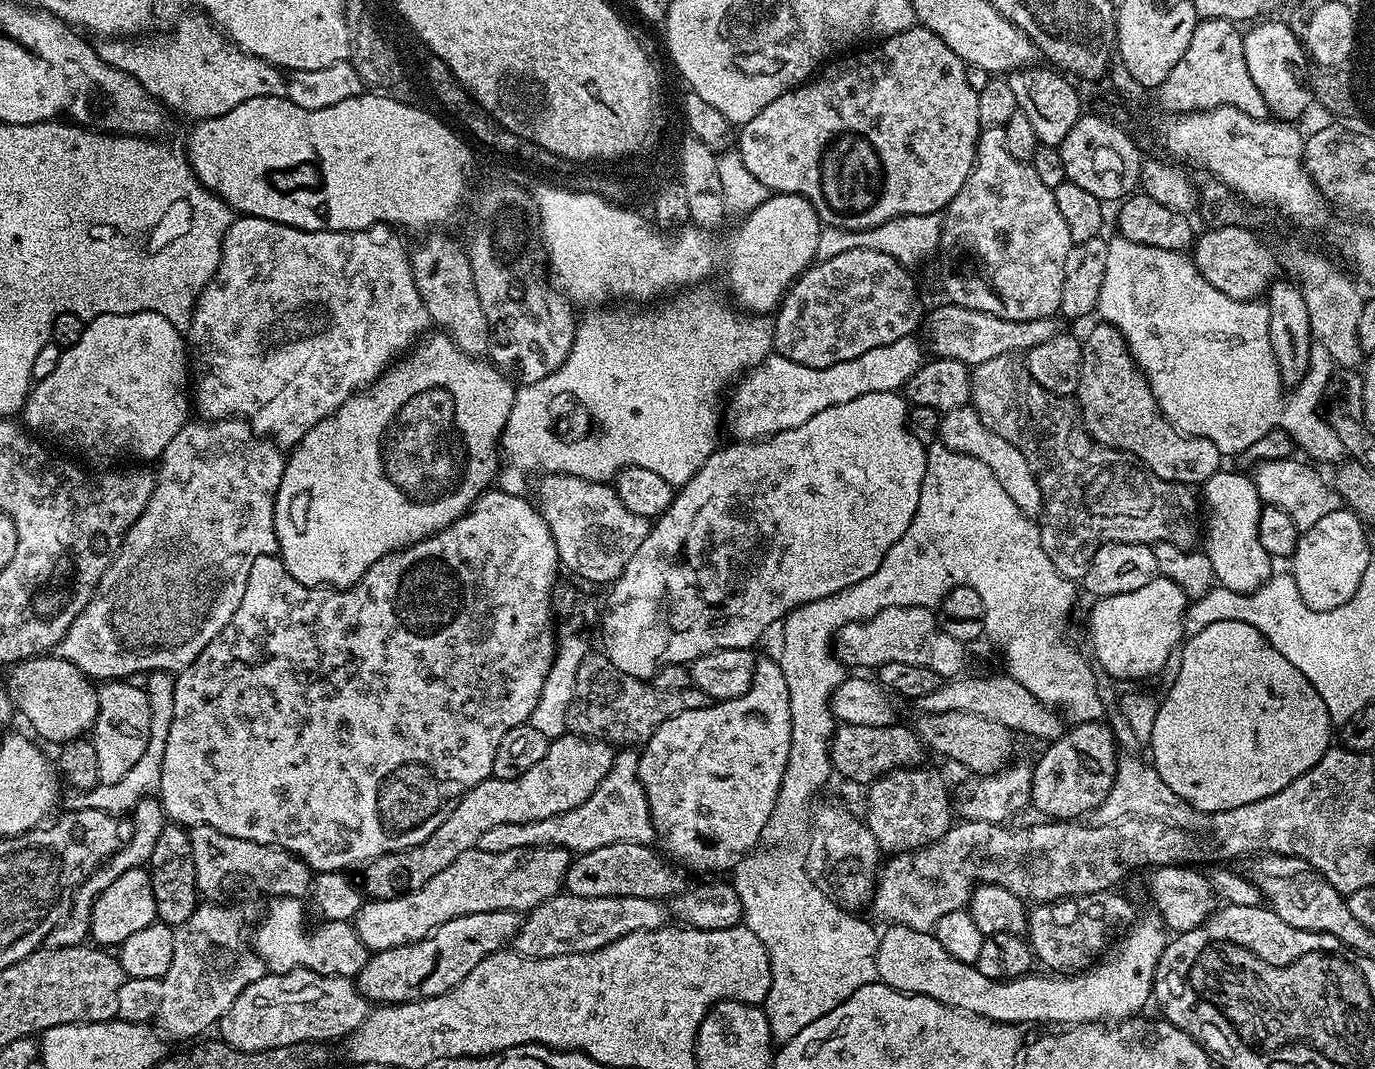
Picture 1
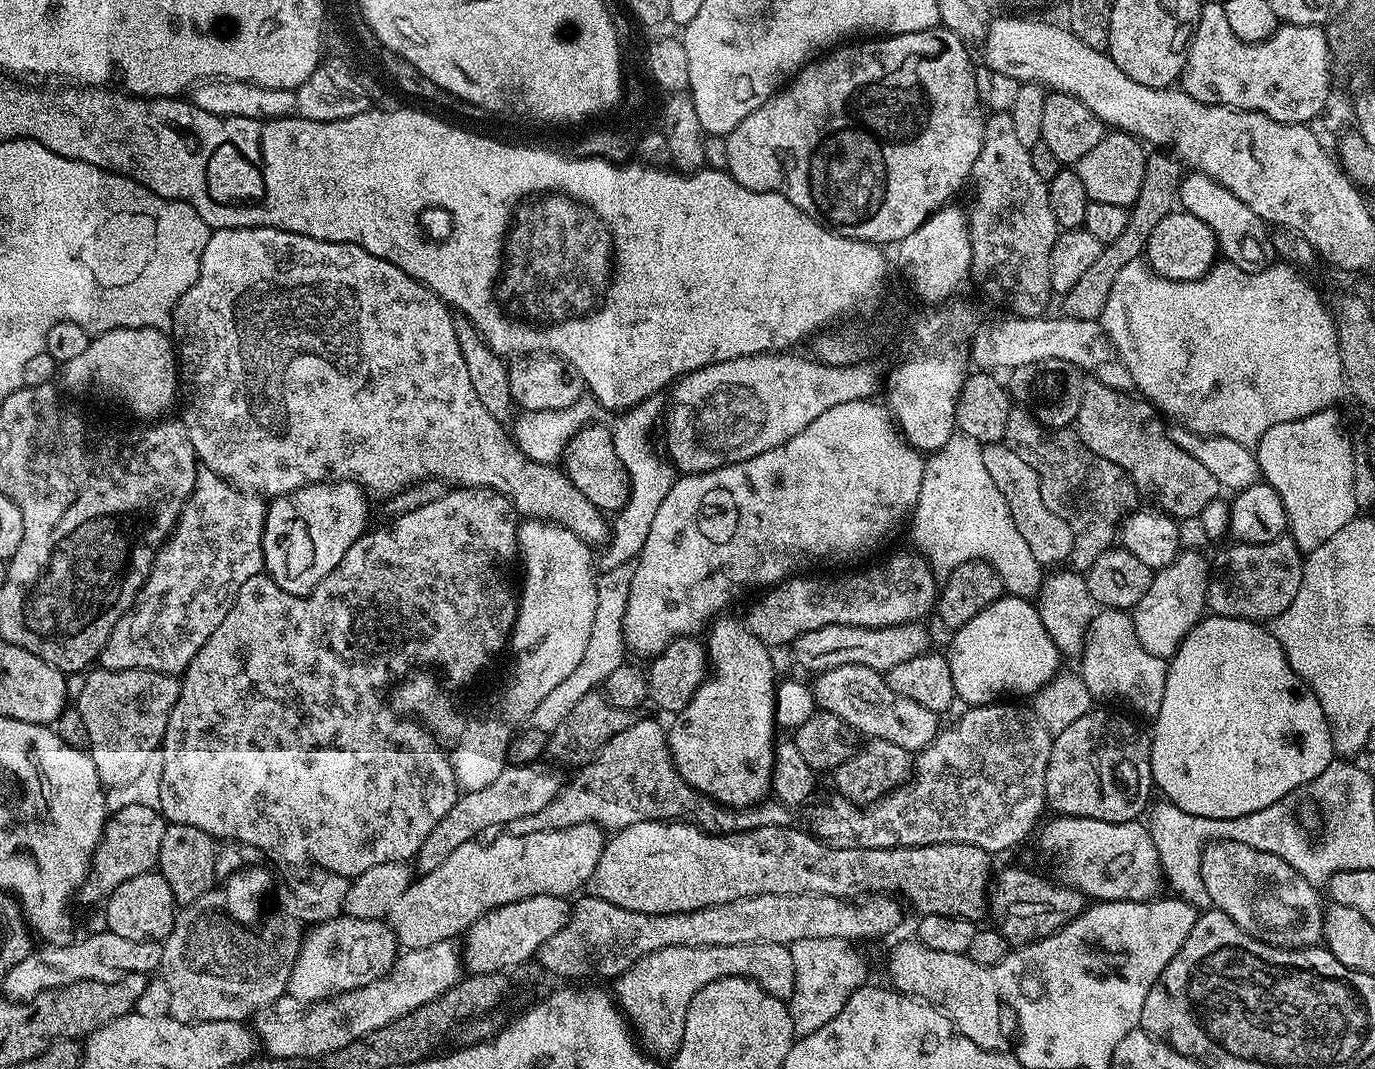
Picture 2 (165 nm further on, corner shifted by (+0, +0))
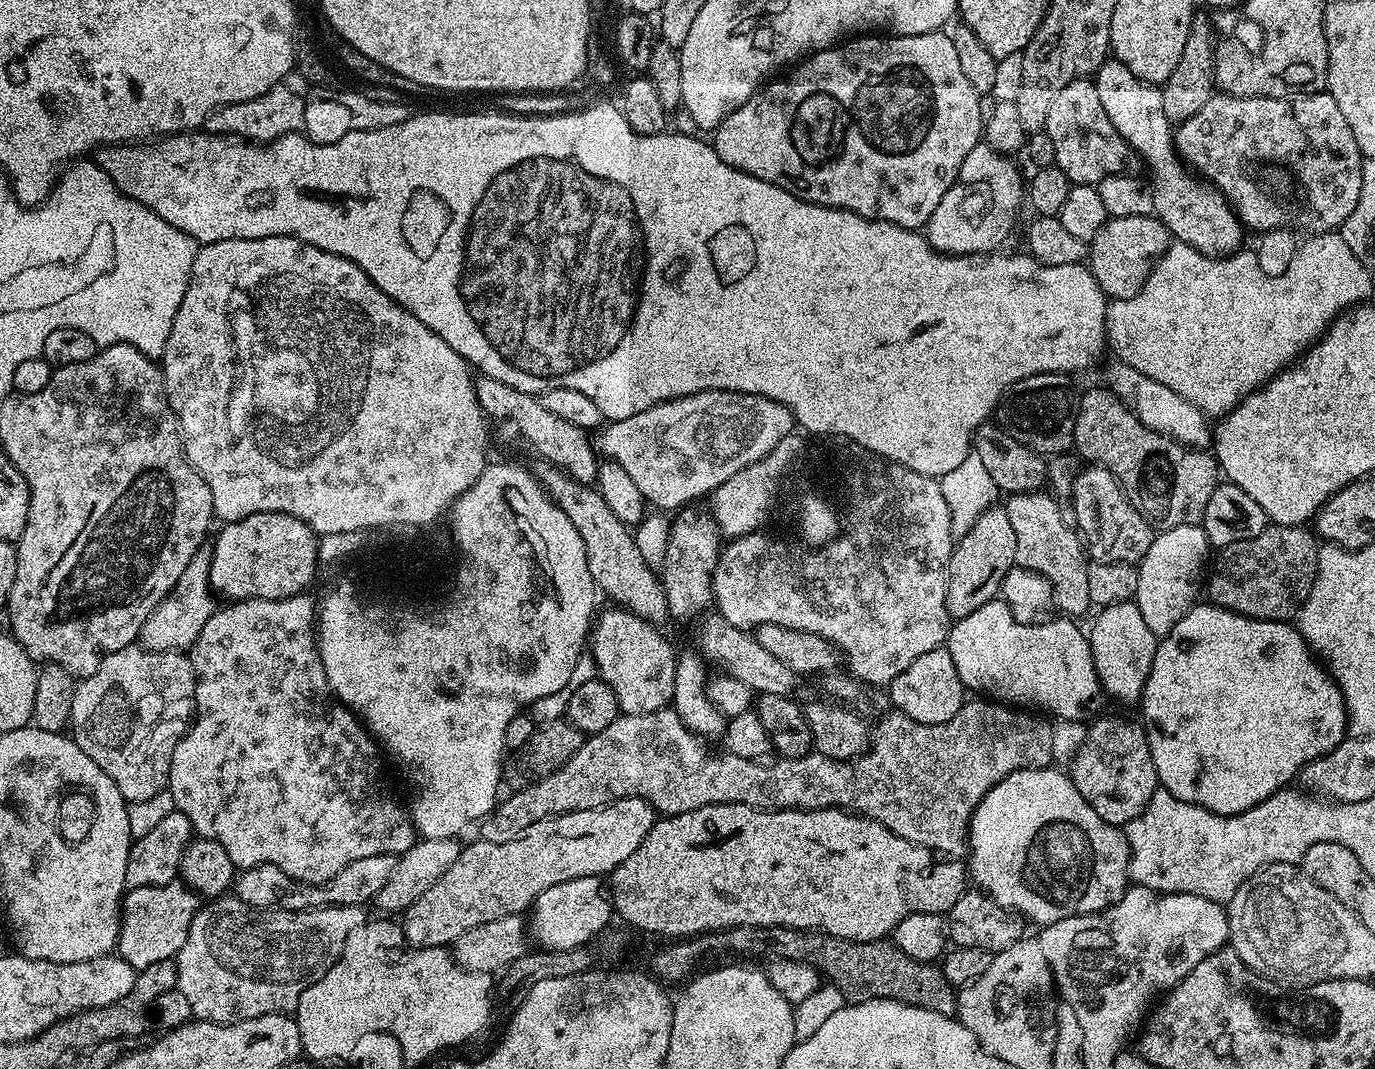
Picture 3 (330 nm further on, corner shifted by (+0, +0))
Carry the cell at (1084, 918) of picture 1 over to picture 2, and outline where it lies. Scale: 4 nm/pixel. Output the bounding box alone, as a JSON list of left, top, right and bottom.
[990,868,1086,945]

